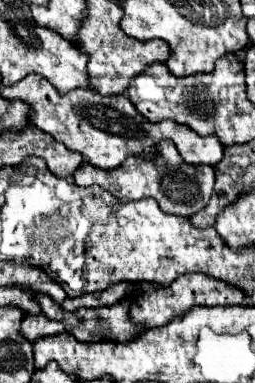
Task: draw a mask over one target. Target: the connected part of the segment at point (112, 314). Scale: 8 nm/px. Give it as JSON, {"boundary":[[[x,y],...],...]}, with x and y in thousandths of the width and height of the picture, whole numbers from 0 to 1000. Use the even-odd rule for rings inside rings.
{"boundary":[[[137,770],[137,781],[161,791],[169,817],[176,817],[192,833],[208,833],[208,838],[239,838],[239,843],[255,849],[263,869],[278,869],[302,890],[325,890],[325,896],[388,896],[388,890],[498,896],[498,890],[514,890],[545,864],[569,859],[561,849],[522,849],[522,843],[506,838],[506,817],[498,817],[498,812],[506,812],[506,786],[490,786],[490,791],[459,791],[459,796],[443,796],[443,802],[404,802],[404,807],[388,807],[388,812],[380,812],[380,804],[337,807],[333,833],[322,825],[322,807],[286,817],[255,817],[255,812],[247,812],[247,807],[200,781],[200,775]]]}

